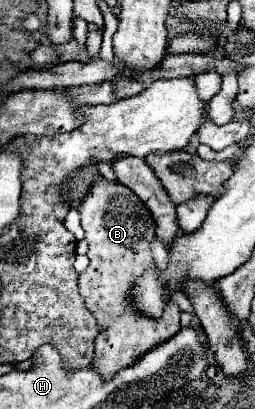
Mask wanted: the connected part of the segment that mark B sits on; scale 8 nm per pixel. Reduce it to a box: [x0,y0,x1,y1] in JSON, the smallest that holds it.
[78,177,180,381]

